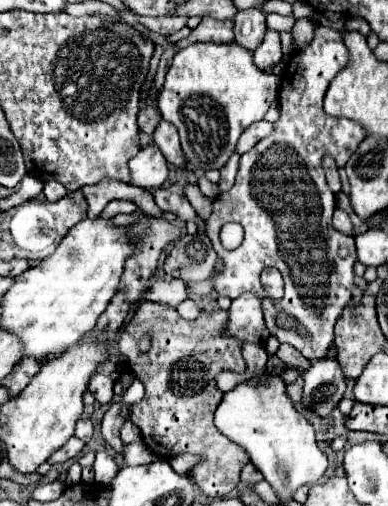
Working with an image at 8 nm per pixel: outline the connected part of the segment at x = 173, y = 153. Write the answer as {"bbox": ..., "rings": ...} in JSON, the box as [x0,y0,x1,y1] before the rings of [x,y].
{"bbox":[153,121,187,169],"rings":[[[161,121],[153,133],[153,141],[159,145],[159,149],[165,155],[165,159],[169,161],[169,165],[187,169],[187,161],[183,159],[183,151],[179,145],[179,135],[177,135],[175,127],[171,127],[171,123]]]}

